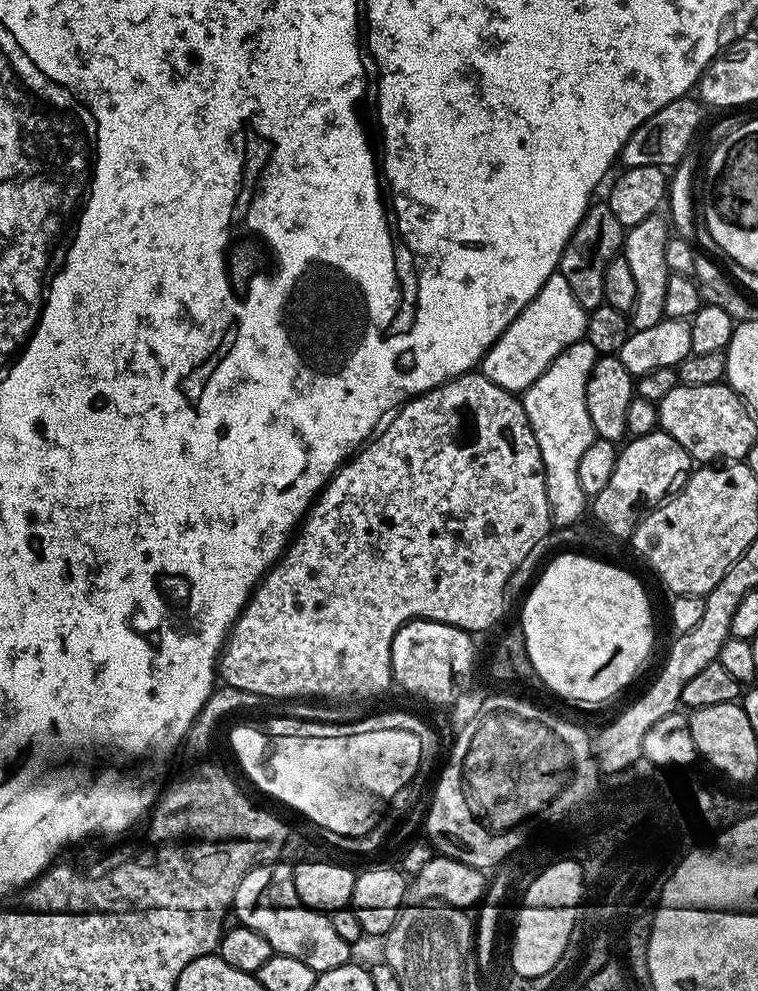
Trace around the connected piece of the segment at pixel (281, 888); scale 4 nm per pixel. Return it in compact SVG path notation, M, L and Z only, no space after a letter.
M263 862L256 864L255 867L249 869L241 880L241 884L237 888L236 897L232 902L234 913L243 927L254 930L258 934L262 934L262 938L266 938L266 942L270 942L273 953L298 958L300 962L306 962L306 966L310 966L310 970L314 970L317 974L326 970L334 970L338 966L349 963L353 959L353 945L346 942L346 938L334 930L334 922L331 915L325 914L315 908L308 908L296 893L296 887L292 881L293 865L280 864L281 862Z

